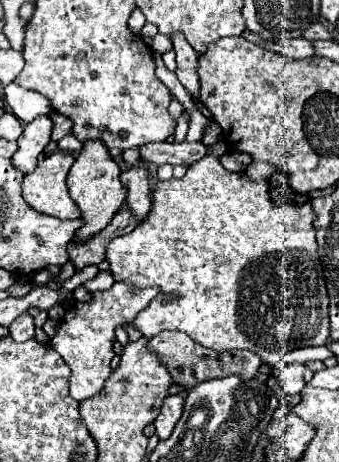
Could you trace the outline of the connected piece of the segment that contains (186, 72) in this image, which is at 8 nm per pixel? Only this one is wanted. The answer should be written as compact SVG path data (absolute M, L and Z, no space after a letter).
M172 37L176 51L176 77L186 87L188 95L200 99L200 81L198 81L198 57L194 49L184 41L184 37Z

